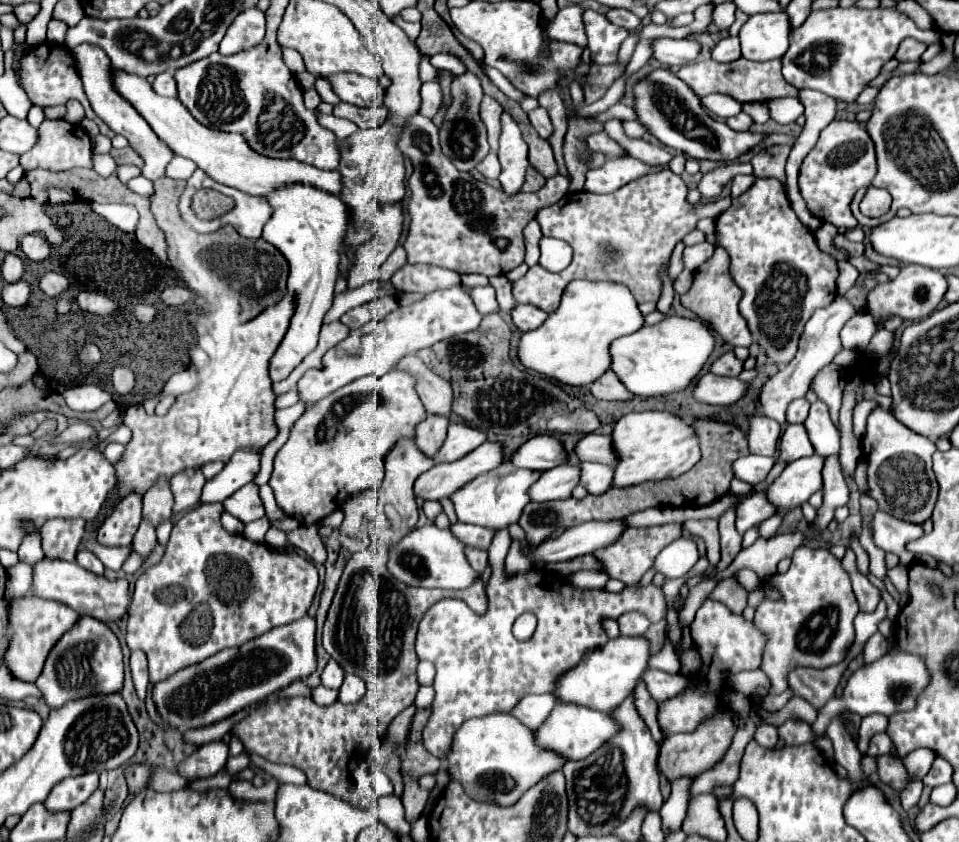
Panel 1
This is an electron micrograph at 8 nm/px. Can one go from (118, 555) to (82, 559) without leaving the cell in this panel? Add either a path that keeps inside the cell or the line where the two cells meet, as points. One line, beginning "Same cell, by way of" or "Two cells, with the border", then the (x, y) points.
Two cells, with the border (82, 546), (86, 547), (88, 550), (91, 550), (102, 561), (102, 564), (104, 564), (105, 569)

